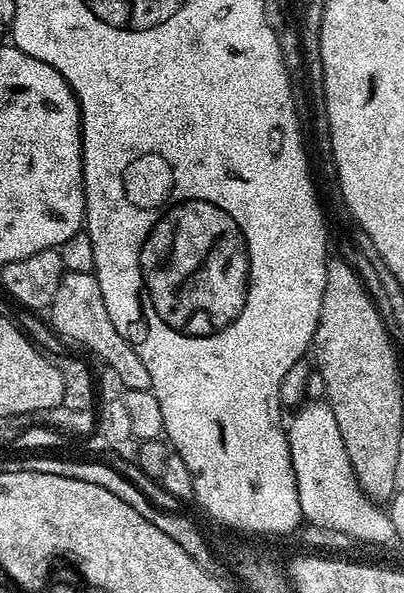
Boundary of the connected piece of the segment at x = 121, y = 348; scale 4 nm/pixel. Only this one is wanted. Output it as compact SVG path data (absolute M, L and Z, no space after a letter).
M65 272L62 282L58 286L58 294L54 294L54 302L50 305L52 324L68 340L89 348L107 367L119 373L127 390L146 391L151 389L150 370L138 358L135 350L126 342L118 330L114 330L114 322L110 322L110 314L106 314L106 306L102 302L100 283L91 272L74 274Z

